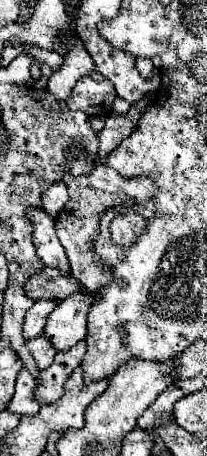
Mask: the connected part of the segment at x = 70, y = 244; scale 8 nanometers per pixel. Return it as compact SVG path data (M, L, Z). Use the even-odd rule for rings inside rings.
M106 164L96 166L90 176L74 178L66 174L64 184L68 186L70 200L56 218L56 234L60 238L60 244L66 248L72 276L84 286L86 292L96 294L112 282L112 270L104 266L104 260L100 260L100 256L94 252L94 238L100 234L100 216L110 208L146 204L150 198L154 198L154 194L158 194L158 184L146 176L124 178Z

